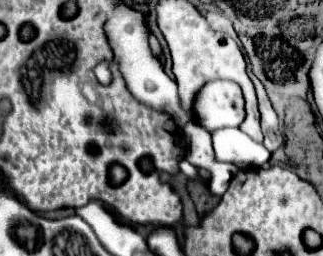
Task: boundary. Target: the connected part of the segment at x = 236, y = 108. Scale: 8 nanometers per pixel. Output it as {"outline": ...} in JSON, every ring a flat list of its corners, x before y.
{"outline":[[211,81,197,93,195,99,195,117,197,123,213,125,205,127,207,131,221,129,223,125,237,127,245,119,245,99,241,87,233,81]]}

